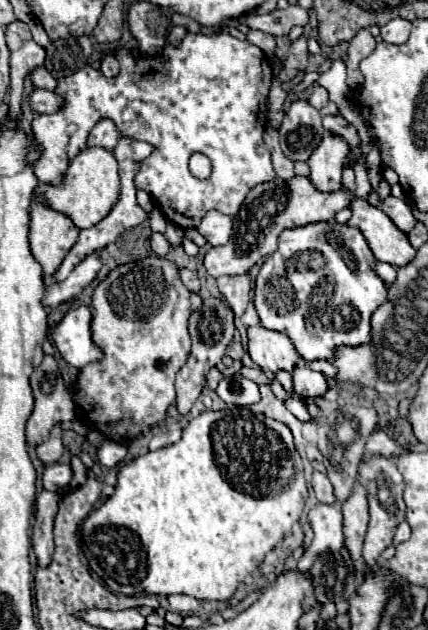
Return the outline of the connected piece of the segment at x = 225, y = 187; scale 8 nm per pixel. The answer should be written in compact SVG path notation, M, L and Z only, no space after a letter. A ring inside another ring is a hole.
M187 33L179 47L165 45L159 57L135 59L127 49L121 49L117 53L117 59L121 63L121 71L117 77L109 79L101 71L85 65L77 73L59 79L55 93L65 97L65 107L53 115L35 117L33 135L43 147L43 155L35 161L33 169L41 183L61 185L67 165L85 149L89 131L103 117L113 119L121 135L141 139L153 145L151 157L141 163L135 185L137 189L151 193L165 219L183 229L197 227L205 213L211 209L219 209L227 215L237 215L239 207L245 201L245 195L255 185L275 179L271 157L263 143L263 131L267 123L267 95L271 89L273 71L265 53L259 47L251 45L249 41L241 41L229 33L213 37L203 33ZM193 153L203 153L211 159L213 171L209 179L199 181L191 175L187 165Z

